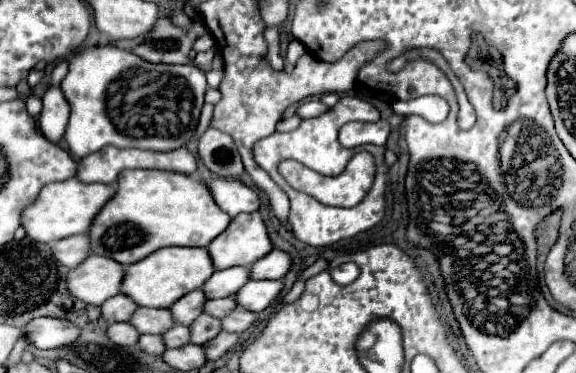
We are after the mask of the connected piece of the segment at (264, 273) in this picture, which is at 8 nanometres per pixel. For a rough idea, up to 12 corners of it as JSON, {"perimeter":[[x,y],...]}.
{"perimeter":[[273,249],[253,263],[251,279],[281,279],[291,267],[285,251]]}

